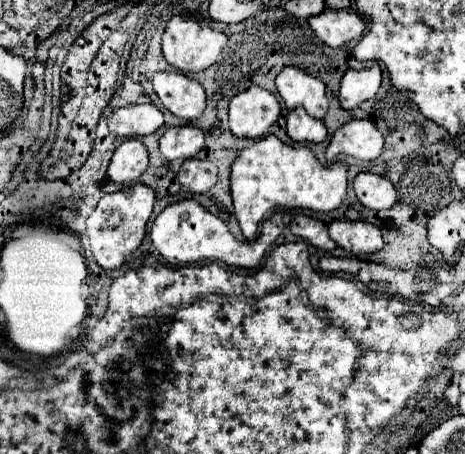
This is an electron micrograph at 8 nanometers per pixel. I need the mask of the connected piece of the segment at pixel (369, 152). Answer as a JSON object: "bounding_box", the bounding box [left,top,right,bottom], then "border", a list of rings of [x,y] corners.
{"bounding_box":[326,119,384,161],"border":[[[354,119],[334,131],[326,149],[326,159],[336,161],[338,155],[350,155],[354,159],[372,161],[380,157],[382,147],[384,137],[376,125],[368,119]]]}

